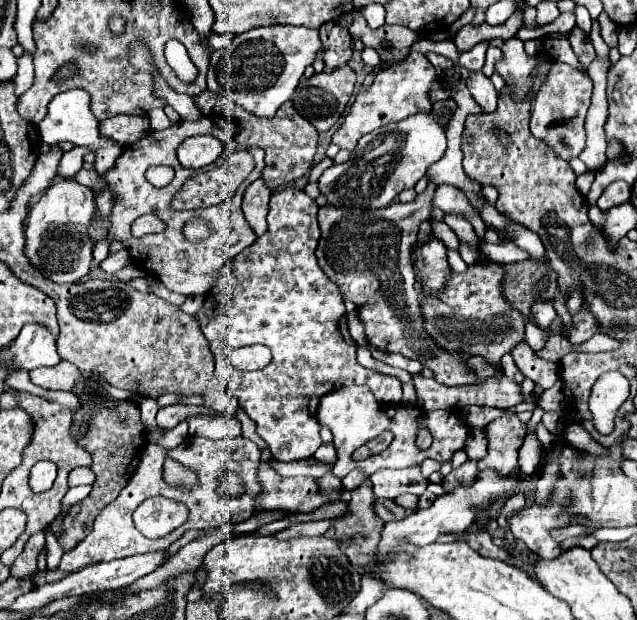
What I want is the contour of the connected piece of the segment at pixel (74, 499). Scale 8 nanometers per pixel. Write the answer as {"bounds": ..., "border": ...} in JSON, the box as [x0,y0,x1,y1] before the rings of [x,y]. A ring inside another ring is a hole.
{"bounds":[63,486,89,508],"border":[[[85,486],[69,488],[69,492],[67,492],[67,494],[65,494],[65,498],[63,498],[63,508],[69,508],[69,506],[73,506],[73,504],[81,502],[87,494],[89,494],[89,488],[85,488]]]}

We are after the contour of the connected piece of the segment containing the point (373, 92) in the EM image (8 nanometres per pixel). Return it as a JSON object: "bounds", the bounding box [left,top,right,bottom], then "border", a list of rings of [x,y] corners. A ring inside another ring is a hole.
{"bounds":[333,52,437,150],"border":[[[411,52],[407,56],[407,60],[397,64],[397,68],[389,66],[387,70],[379,72],[375,76],[375,82],[367,90],[361,90],[355,96],[355,102],[351,104],[349,114],[345,116],[343,124],[333,134],[333,144],[337,144],[343,150],[353,150],[361,136],[369,134],[371,130],[375,130],[383,124],[405,120],[417,112],[421,112],[421,114],[431,112],[429,92],[431,92],[431,84],[435,84],[435,82],[437,82],[435,66],[421,52]]]}

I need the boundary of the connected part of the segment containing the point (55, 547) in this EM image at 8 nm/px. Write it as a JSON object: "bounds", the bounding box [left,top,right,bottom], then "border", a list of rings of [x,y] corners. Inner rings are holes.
{"bounds":[45,532,63,570],"border":[[[47,532],[45,536],[47,536],[47,568],[49,570],[55,570],[57,568],[57,562],[63,556],[63,550],[61,550],[57,538],[51,532]]]}

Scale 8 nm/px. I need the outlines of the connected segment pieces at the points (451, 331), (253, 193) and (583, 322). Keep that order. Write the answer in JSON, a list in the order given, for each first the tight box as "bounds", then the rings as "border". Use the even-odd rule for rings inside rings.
[{"bounds":[423,262,525,364],"border":[[[493,262],[473,264],[465,274],[453,274],[447,290],[437,296],[423,298],[423,318],[427,334],[447,352],[463,352],[465,356],[485,356],[499,364],[501,356],[525,336],[519,310],[513,310],[501,296],[503,268]]]},{"bounds":[243,178,271,238],"border":[[[261,178],[255,180],[243,196],[243,212],[245,212],[249,226],[255,230],[257,238],[259,238],[259,234],[267,232],[265,216],[267,216],[269,198],[271,198],[271,190],[261,182]]]},{"bounds":[569,308,599,344],"border":[[[581,308],[581,310],[573,316],[573,326],[575,326],[575,328],[573,328],[571,336],[569,336],[569,340],[571,340],[573,344],[581,344],[581,342],[589,340],[593,334],[599,332],[597,320],[595,320],[593,314],[591,314],[589,310],[585,310],[585,308]]]}]

